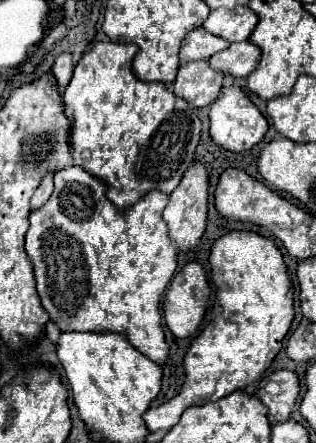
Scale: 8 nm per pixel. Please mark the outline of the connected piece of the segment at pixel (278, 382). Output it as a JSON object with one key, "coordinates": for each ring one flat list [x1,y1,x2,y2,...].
{"coordinates":[[278,370,270,376,270,380,262,382,258,398,264,406,268,406,268,420,272,426,290,420,298,394,300,382,298,376,290,370]]}

